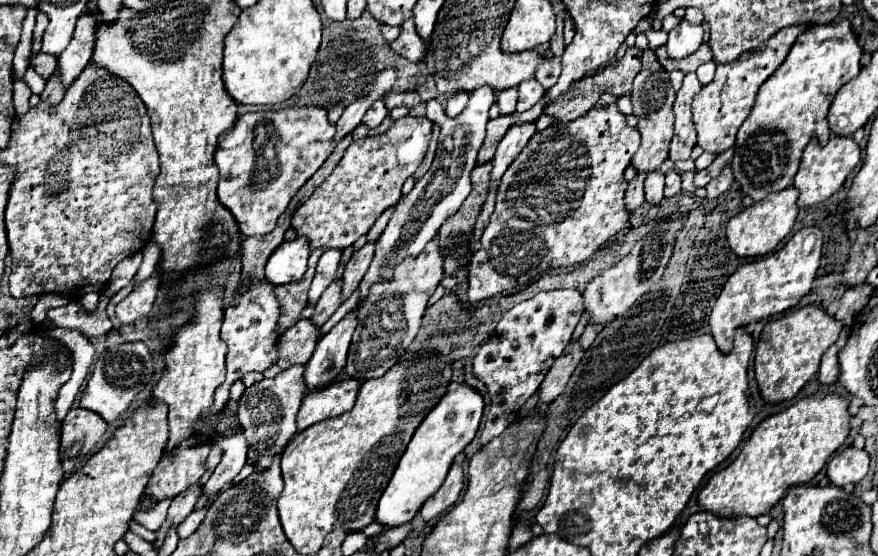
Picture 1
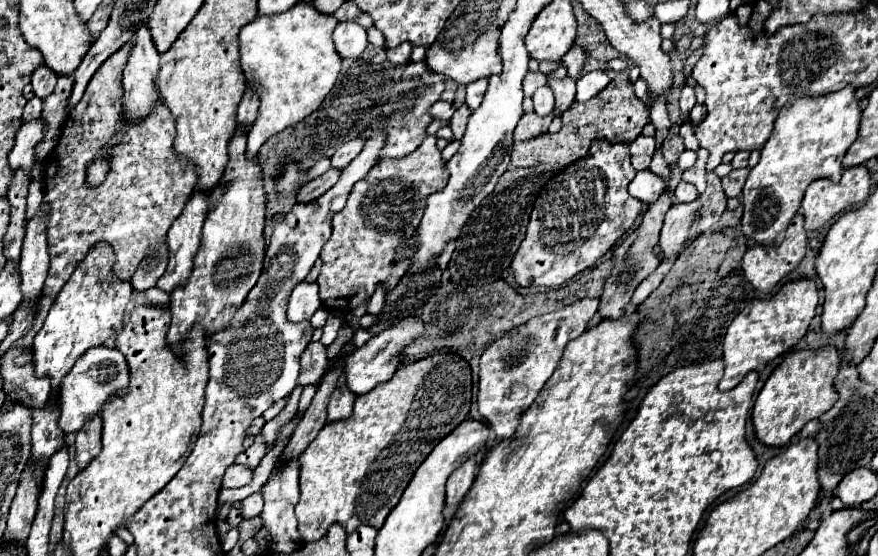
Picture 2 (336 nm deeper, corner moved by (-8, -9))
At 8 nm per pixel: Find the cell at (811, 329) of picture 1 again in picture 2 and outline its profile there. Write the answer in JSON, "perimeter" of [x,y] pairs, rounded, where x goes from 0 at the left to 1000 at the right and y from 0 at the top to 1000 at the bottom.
{"perimeter":[[[948,621],[936,628],[911,628],[893,638],[891,653],[879,667],[870,689],[856,739],[861,786],[872,800],[895,800],[923,754],[932,754],[954,718],[950,678],[957,664],[957,635]]]}

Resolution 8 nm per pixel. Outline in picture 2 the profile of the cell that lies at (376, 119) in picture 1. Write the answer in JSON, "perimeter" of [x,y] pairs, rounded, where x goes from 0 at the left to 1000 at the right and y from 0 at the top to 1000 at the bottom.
{"perimeter":[[[405,246],[403,254],[396,254],[392,257],[390,264],[385,264],[385,272],[378,279],[378,300],[383,304],[392,304],[415,264],[415,250],[412,246]]]}

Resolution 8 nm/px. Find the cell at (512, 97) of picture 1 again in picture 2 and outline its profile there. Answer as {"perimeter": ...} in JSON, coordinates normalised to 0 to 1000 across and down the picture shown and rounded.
{"perimeter":[[[615,128],[601,131],[601,135],[597,138],[597,171],[599,171],[599,174],[606,174],[608,164],[610,164],[613,156],[617,156],[617,153],[622,153],[622,135],[620,135],[620,131],[615,131]]]}

